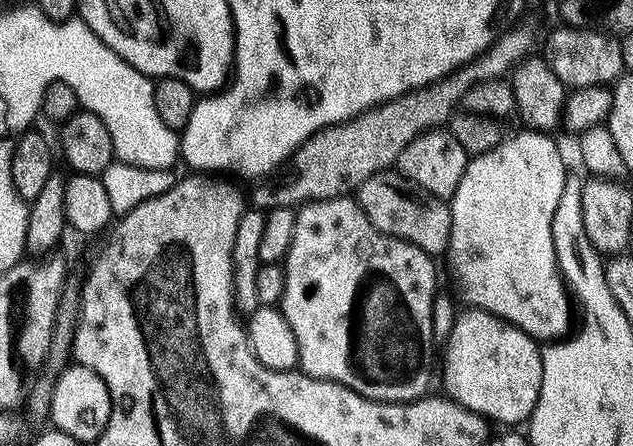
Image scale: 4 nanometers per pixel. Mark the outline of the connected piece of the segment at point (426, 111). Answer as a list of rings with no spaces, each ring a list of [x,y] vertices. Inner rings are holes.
[[[535,23],[530,25],[529,33],[502,32],[478,57],[466,65],[460,65],[440,81],[434,81],[423,89],[414,89],[412,93],[395,97],[383,105],[375,105],[340,125],[320,129],[268,174],[267,179],[254,184],[257,186],[253,189],[252,208],[262,211],[293,209],[311,201],[352,194],[367,179],[392,170],[407,143],[431,129],[444,126],[468,89],[484,81],[495,81],[512,74],[519,62],[540,48],[542,39],[543,33],[541,37],[541,31]]]

